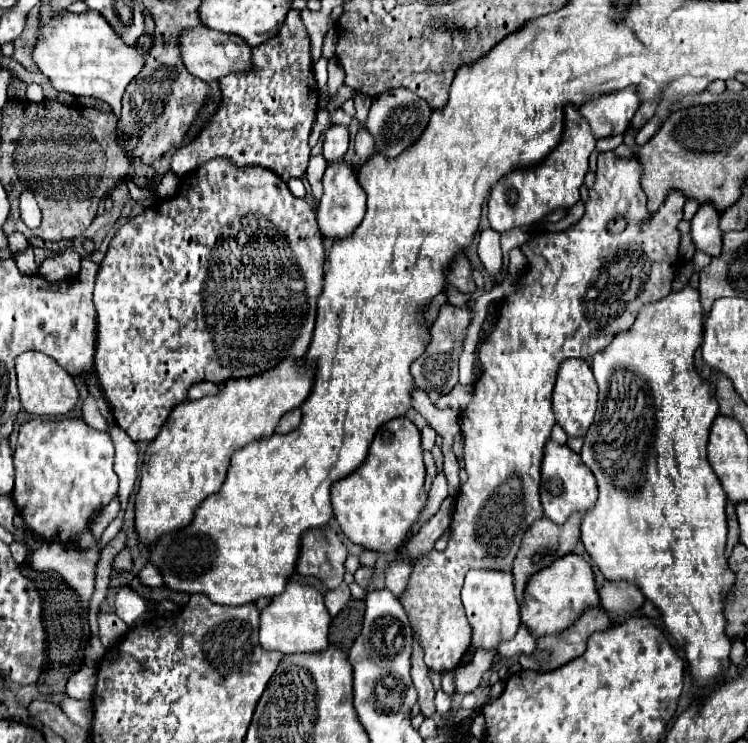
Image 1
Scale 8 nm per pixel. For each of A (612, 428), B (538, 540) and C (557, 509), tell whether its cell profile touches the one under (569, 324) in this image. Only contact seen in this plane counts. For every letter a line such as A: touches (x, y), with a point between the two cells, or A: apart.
A: touches (630, 327)
B: touches (521, 540)
C: touches (540, 478)

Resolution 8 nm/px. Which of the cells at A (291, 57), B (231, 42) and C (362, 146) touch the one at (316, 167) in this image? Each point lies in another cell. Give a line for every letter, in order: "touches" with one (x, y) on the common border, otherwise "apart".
A: touches (307, 165)
B: apart
C: apart

